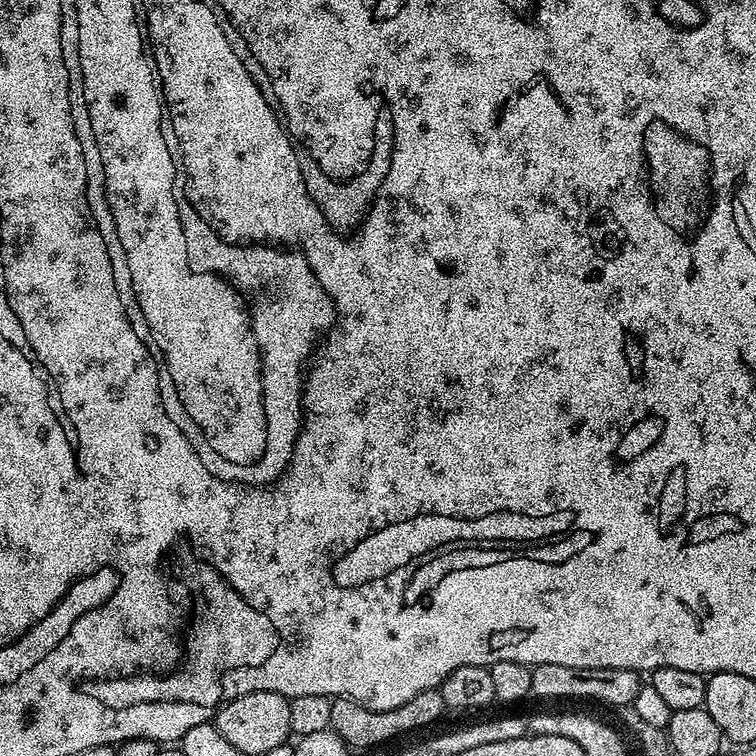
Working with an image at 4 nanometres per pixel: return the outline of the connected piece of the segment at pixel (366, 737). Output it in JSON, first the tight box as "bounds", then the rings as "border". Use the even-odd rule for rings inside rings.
{"bounds":[330,688,446,750],"border":[[[431,688],[422,694],[414,694],[414,698],[410,698],[410,702],[406,702],[394,710],[382,710],[381,712],[370,710],[358,702],[354,702],[349,696],[337,696],[330,706],[330,728],[338,734],[338,738],[344,740],[349,749],[356,750],[356,748],[372,748],[375,744],[384,744],[387,740],[394,739],[395,736],[404,736],[407,732],[416,732],[419,728],[428,728],[435,720],[442,719],[444,715],[446,715],[446,709],[439,688]]]}

